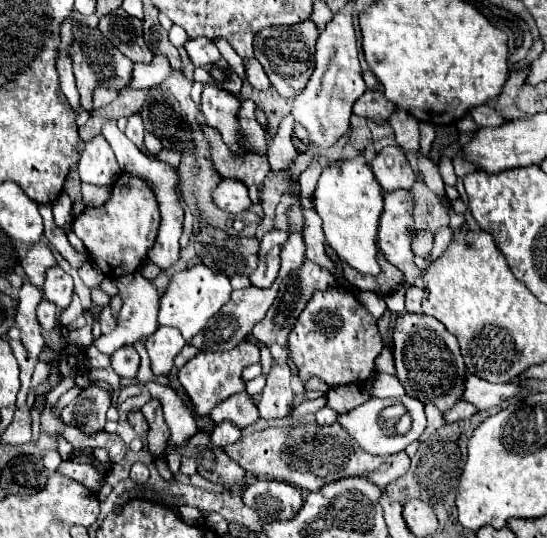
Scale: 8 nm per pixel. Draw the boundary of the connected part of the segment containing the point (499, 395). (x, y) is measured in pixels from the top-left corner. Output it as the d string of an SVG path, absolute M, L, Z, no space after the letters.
M468 374L464 400L472 402L480 410L488 410L488 408L500 406L504 400L516 398L522 390L524 388L516 386L516 384L490 384L486 380L480 380L478 376Z

